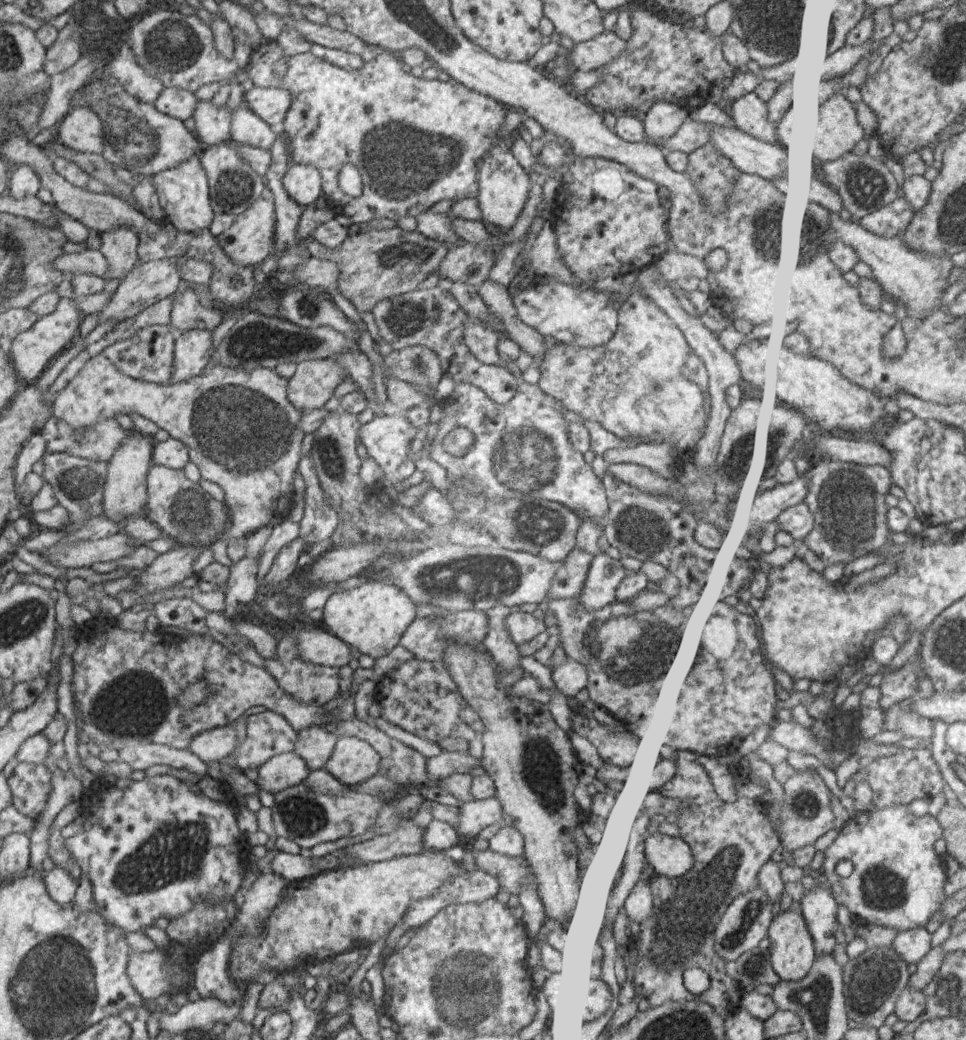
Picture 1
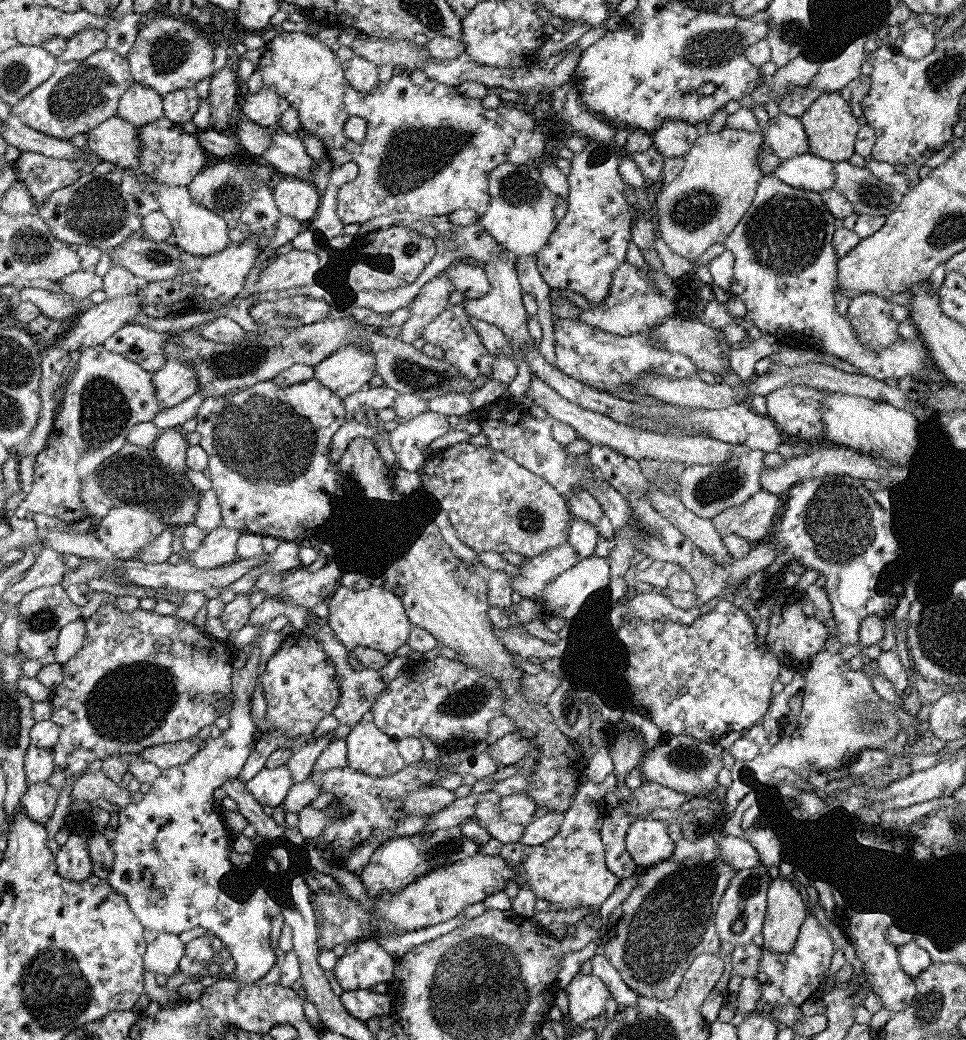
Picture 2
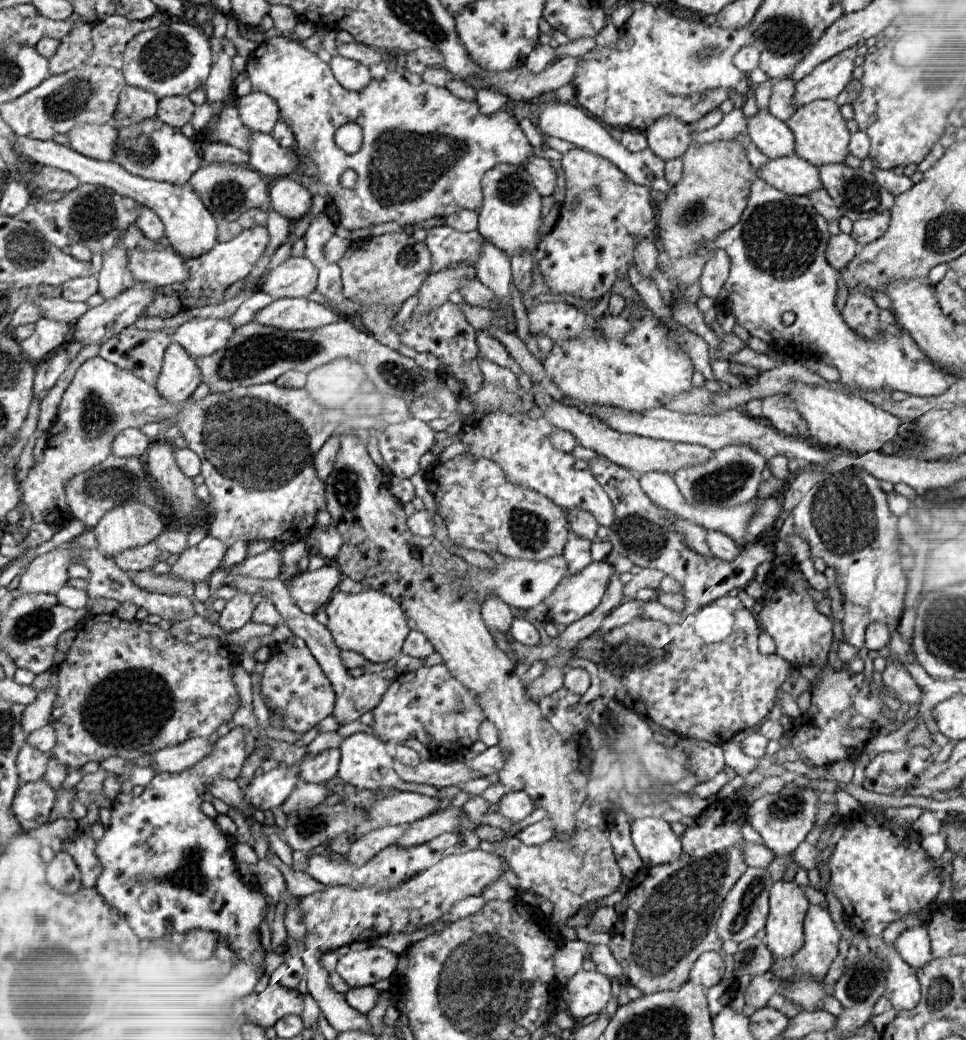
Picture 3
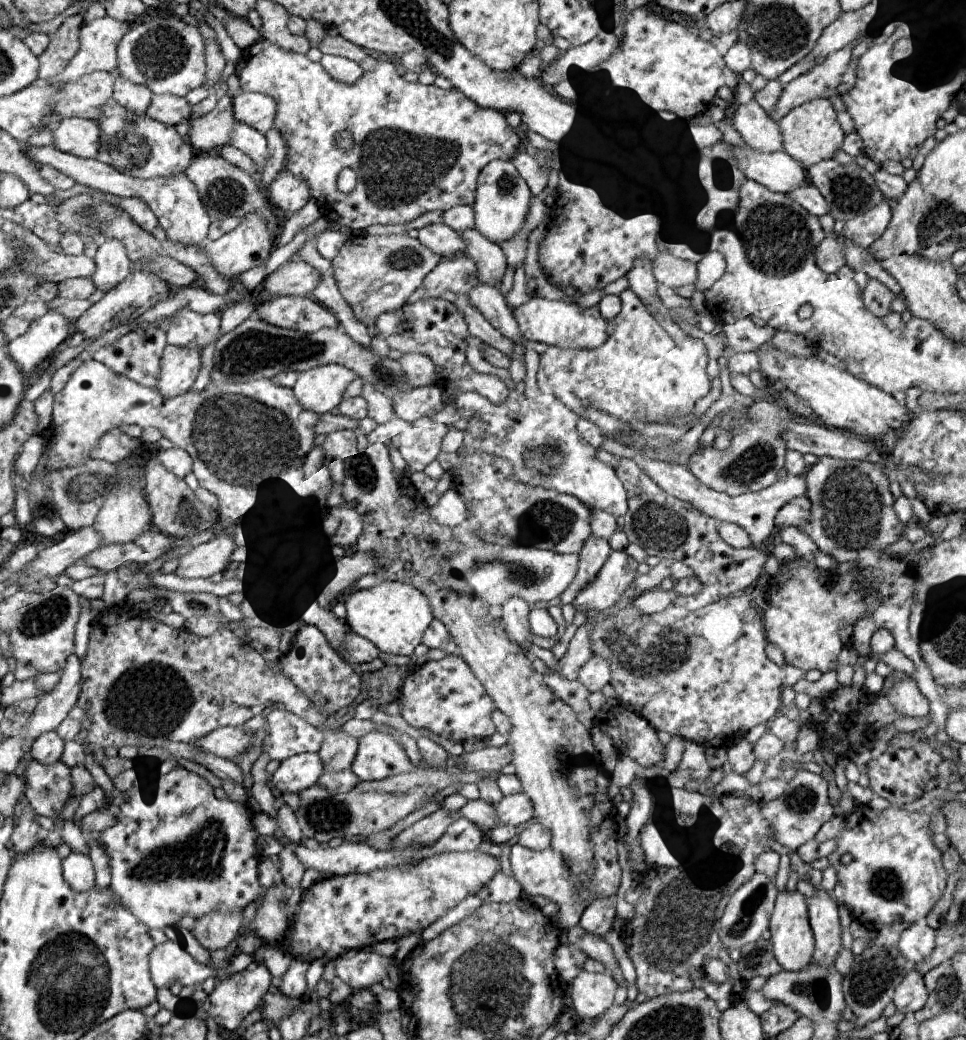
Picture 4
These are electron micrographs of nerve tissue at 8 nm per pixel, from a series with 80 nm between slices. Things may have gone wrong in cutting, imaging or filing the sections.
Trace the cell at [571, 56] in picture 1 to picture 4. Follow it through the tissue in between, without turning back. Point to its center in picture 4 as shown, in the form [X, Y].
[582, 59]

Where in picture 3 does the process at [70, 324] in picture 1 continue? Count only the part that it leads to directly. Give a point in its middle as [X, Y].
[49, 333]

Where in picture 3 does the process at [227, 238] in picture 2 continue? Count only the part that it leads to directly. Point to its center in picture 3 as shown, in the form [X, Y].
[192, 229]

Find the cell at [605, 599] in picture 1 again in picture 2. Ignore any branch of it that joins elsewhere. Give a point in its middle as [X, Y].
[574, 592]

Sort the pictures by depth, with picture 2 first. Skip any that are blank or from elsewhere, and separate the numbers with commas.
2, 3, 4, 1

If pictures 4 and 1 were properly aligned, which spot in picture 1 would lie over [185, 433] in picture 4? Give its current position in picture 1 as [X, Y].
[186, 425]

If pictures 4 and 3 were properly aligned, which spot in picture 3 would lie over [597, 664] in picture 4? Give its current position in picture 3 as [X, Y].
[579, 674]

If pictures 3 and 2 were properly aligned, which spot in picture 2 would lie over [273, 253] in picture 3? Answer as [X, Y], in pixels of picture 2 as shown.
[279, 248]

